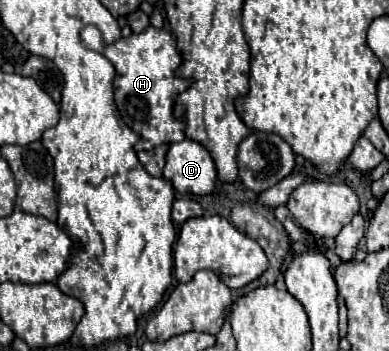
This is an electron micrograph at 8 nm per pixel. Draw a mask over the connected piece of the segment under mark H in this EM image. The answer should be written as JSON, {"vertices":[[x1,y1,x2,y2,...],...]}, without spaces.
{"vertices":[[152,25,140,35,130,35,118,39,114,45,104,45,96,27,86,27,82,31,82,41,86,47,104,53,116,67,114,95,116,107,124,123,140,137,134,145,136,151,154,149,162,143,174,143,184,139,184,121,174,117,174,99,178,93,188,89,192,81,180,79,174,71,180,67,182,55,176,49,176,41,170,31,154,29]]}

